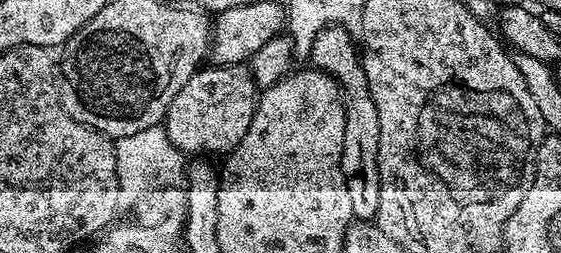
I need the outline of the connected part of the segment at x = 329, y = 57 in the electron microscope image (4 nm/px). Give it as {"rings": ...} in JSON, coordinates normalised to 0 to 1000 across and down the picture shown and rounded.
{"rings":[[[586,95],[554,162],[553,257],[576,277],[597,312],[608,344],[608,383],[615,427],[615,553],[608,585],[608,680],[622,743],[622,791],[629,806],[633,862],[667,866],[679,806],[679,727],[676,723],[676,573],[679,569],[679,474],[672,474],[672,411],[658,364],[658,316],[647,281],[642,186],[629,154],[627,123],[613,103]]]}

